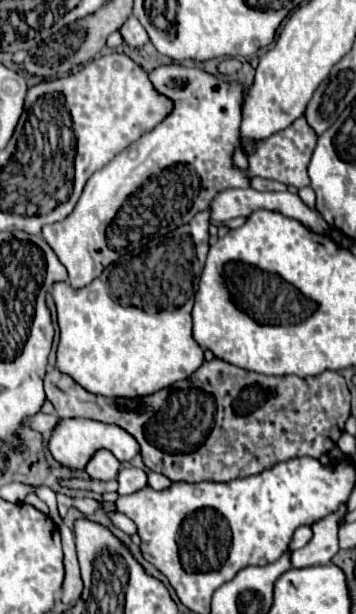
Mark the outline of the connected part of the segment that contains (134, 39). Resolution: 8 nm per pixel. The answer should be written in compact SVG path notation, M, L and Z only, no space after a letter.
M131 16L131 18L125 22L125 26L121 26L119 32L123 34L123 40L125 40L129 46L143 46L145 42L149 42L149 34L145 32L145 28L141 26L141 22L139 22L135 16Z

